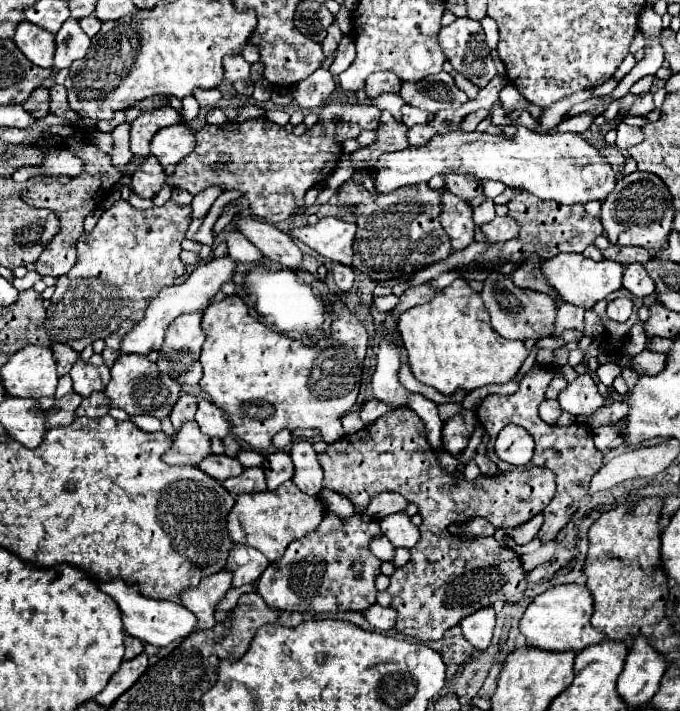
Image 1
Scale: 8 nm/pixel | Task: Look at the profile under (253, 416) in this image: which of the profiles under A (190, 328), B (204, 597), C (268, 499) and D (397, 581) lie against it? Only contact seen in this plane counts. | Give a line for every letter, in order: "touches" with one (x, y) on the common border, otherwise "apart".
A: touches (201, 348)
B: apart
C: apart
D: touches (337, 440)

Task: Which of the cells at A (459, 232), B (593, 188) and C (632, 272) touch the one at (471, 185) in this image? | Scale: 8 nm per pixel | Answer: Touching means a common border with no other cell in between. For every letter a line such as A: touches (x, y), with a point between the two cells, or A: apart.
A: touches (454, 193)
B: touches (455, 173)
C: apart

